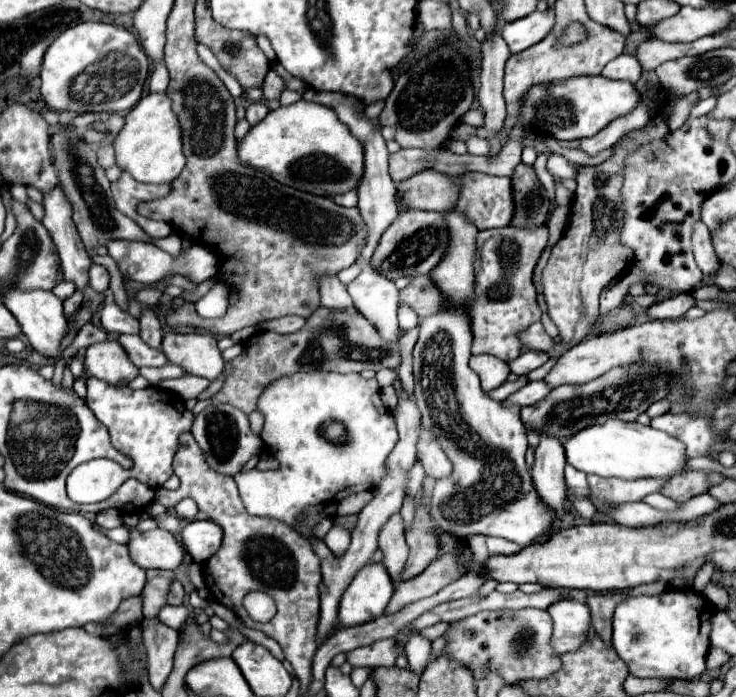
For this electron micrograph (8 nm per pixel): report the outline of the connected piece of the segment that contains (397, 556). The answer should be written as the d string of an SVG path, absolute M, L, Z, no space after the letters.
M391 515L389 523L381 529L379 535L379 549L383 551L383 565L395 585L399 585L405 561L407 561L407 543L405 543L405 533L403 533L403 519L401 515Z

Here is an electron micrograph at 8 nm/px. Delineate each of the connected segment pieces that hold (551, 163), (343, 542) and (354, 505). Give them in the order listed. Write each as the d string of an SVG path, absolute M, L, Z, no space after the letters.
M551 155L549 161L547 161L547 169L553 177L561 177L561 179L575 179L577 171L575 171L575 165L569 163L565 157L561 155Z
M331 527L331 531L325 535L325 545L333 551L335 557L341 557L347 547L349 547L349 541L351 541L351 533L345 531L343 527Z
M365 491L365 493L353 493L349 497L345 497L343 501L339 501L337 505L337 515L351 515L351 513L359 513L367 503L369 499L373 497L371 491Z

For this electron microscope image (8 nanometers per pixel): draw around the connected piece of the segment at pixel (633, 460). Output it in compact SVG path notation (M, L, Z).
M607 419L601 425L589 425L569 437L565 443L567 463L583 473L595 473L601 477L639 479L639 477L673 477L677 471L685 471L685 447L679 439L645 427L639 423L627 423L621 419Z

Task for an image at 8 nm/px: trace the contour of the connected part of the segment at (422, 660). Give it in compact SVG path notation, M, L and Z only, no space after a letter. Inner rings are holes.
M413 635L405 645L405 657L409 661L409 669L415 675L421 675L431 661L431 643L425 643L421 635Z

